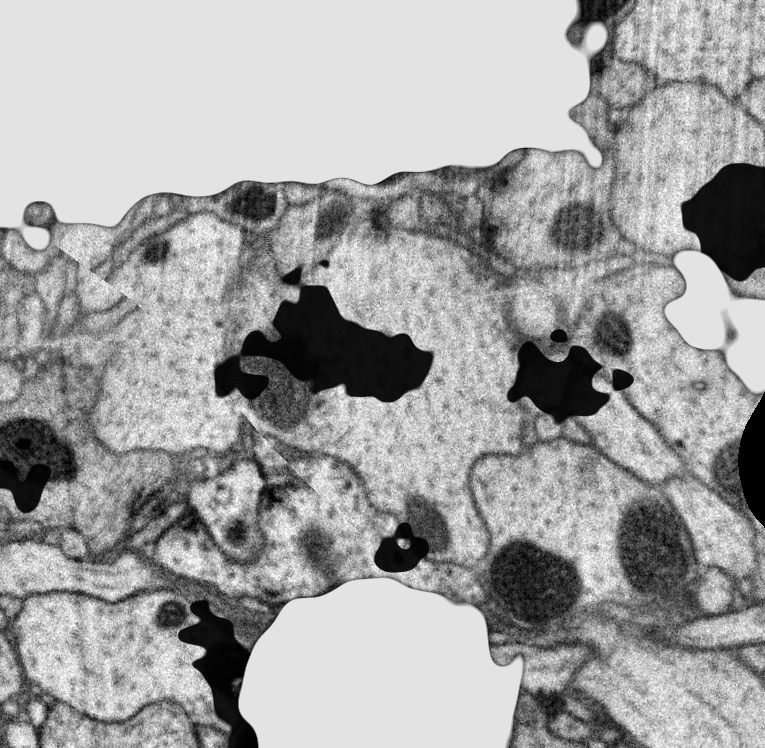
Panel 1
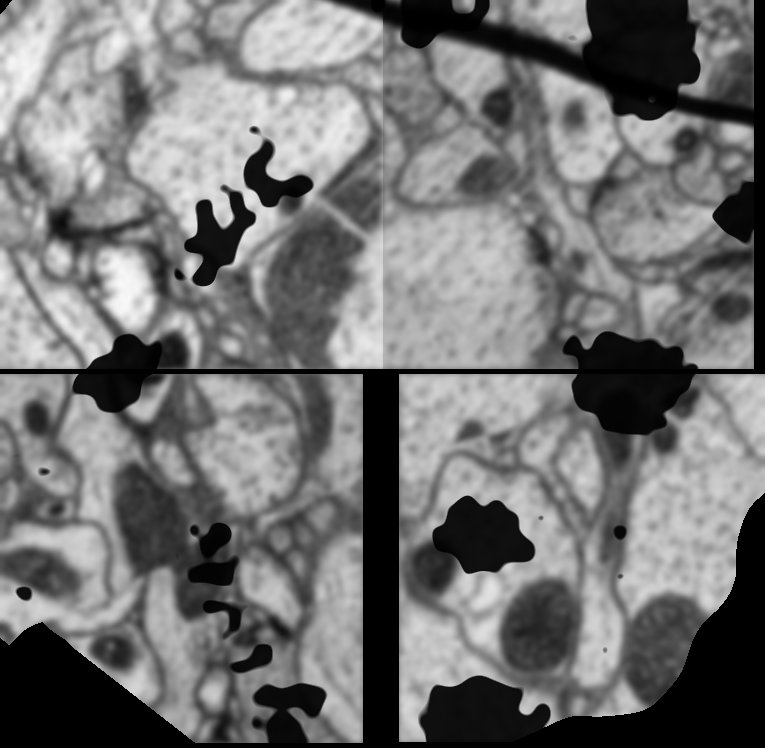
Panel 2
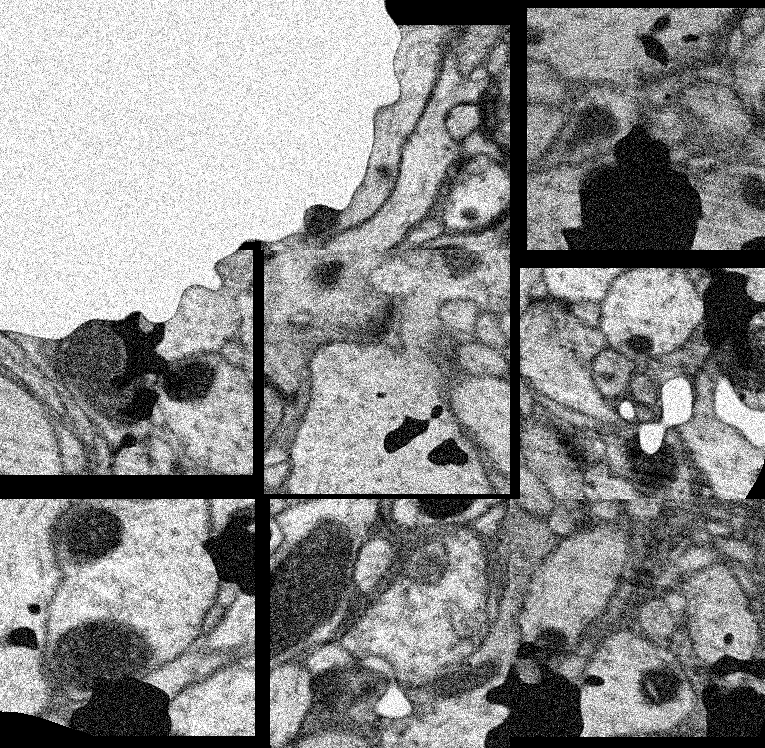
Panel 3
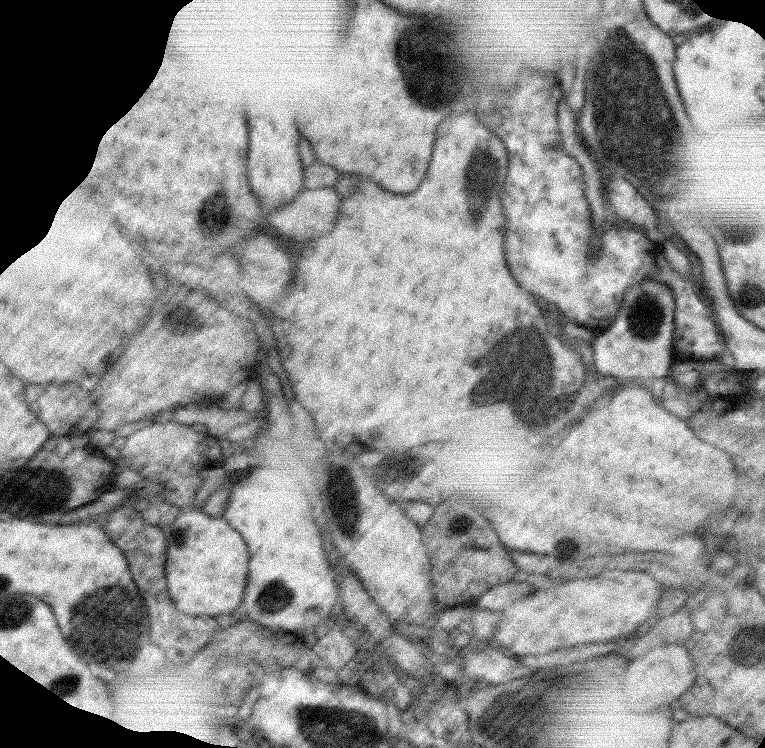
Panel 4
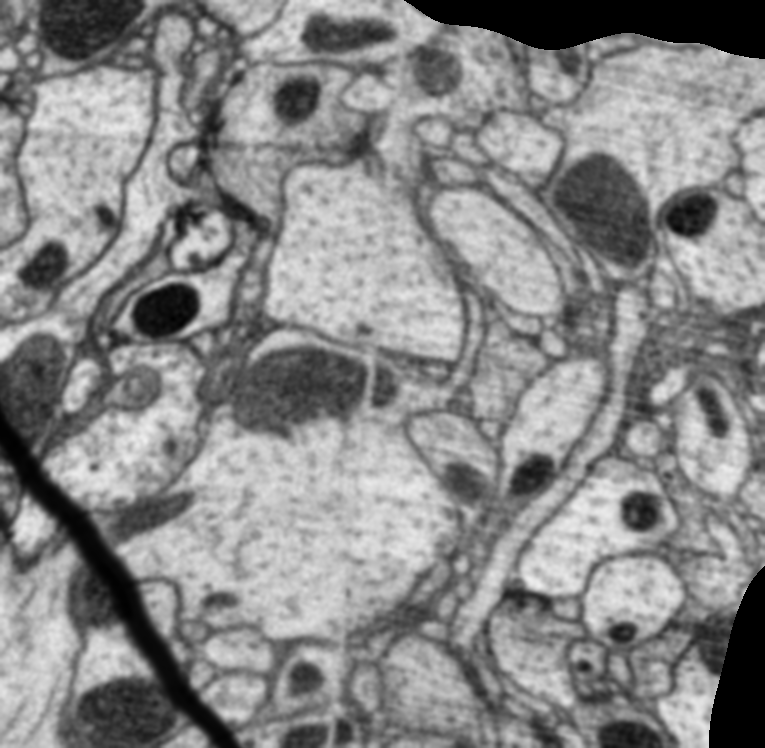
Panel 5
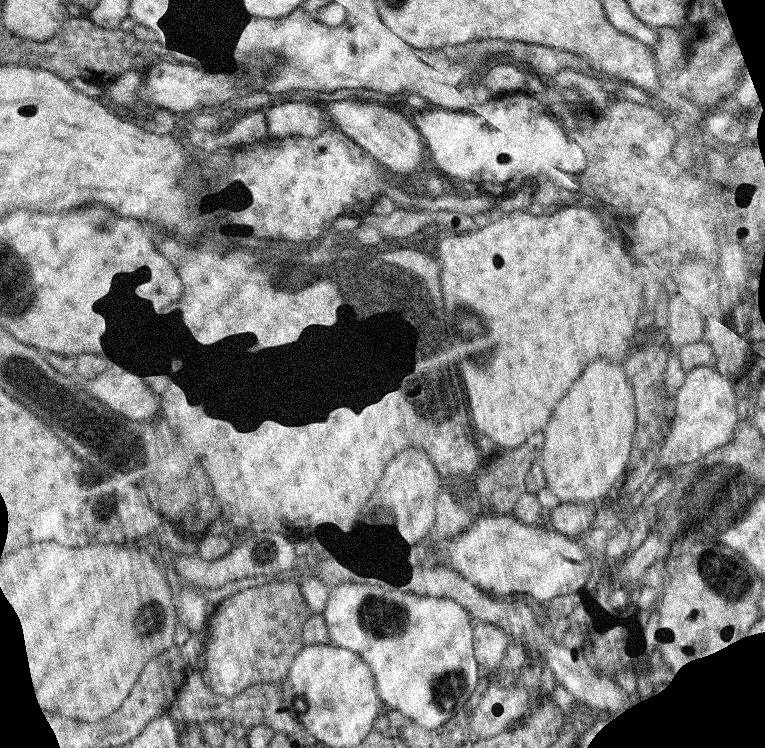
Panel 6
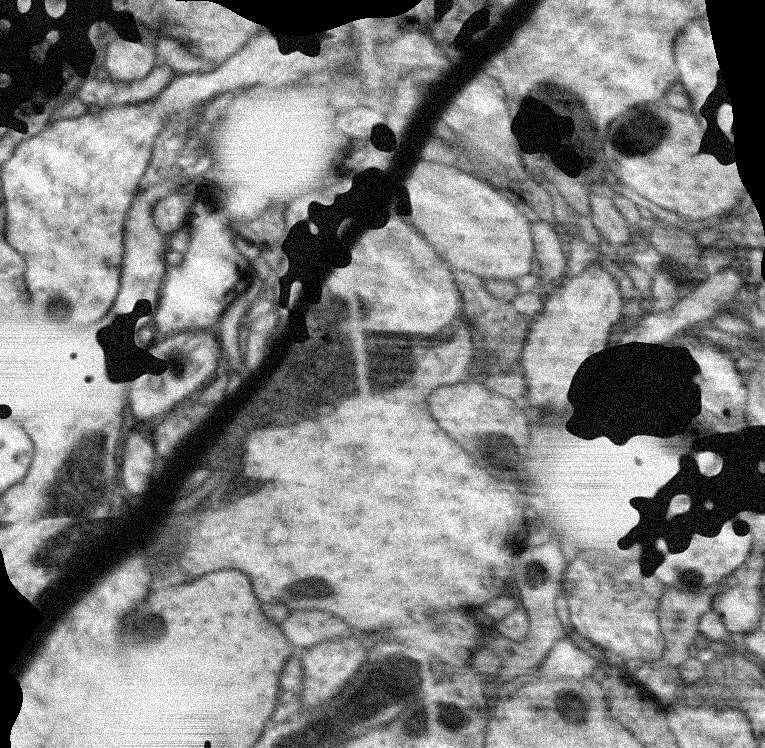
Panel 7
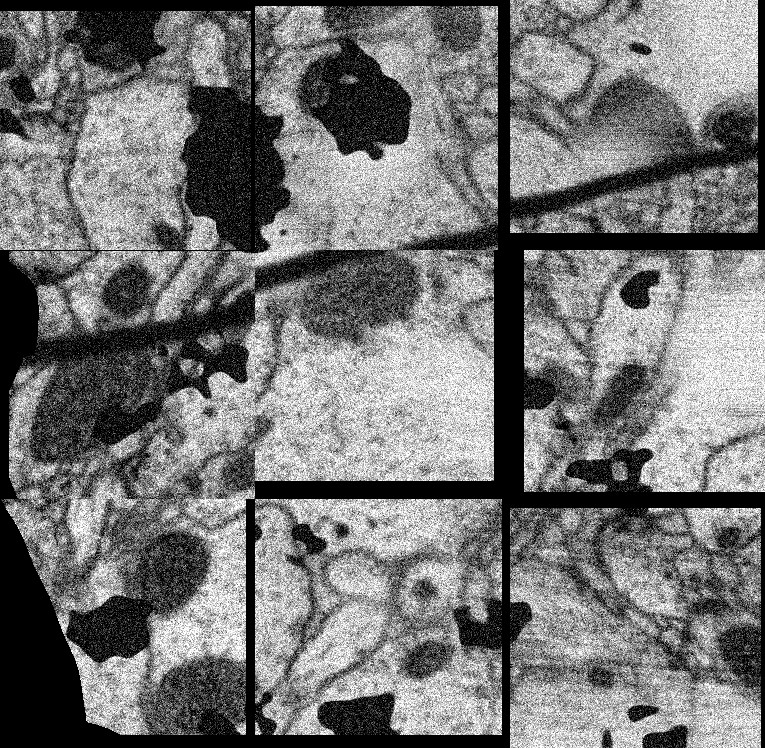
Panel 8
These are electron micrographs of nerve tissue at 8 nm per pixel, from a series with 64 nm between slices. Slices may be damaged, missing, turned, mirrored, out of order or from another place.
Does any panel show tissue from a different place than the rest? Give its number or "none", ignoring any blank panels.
none

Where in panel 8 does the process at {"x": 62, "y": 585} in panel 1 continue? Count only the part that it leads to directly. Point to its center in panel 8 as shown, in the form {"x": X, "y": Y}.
{"x": 101, "y": 381}

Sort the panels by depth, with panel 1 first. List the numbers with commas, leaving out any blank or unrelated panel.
1, 4, 8, 5, 3, 2, 7, 6

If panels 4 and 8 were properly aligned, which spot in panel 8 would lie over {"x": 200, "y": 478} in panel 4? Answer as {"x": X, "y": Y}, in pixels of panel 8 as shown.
{"x": 666, "y": 555}

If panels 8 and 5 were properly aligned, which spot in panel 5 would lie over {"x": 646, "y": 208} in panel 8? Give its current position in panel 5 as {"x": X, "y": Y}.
{"x": 592, "y": 333}

